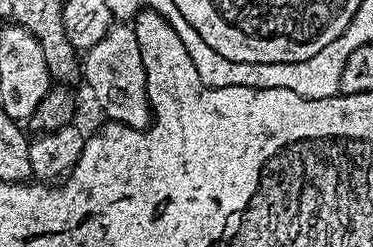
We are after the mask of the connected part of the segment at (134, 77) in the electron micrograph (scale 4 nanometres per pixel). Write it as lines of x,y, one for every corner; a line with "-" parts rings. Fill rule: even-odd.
112,25
109,33
97,41
81,59
81,79
95,94
101,110
112,123
144,128
152,122
151,102
147,96
145,65
141,65
141,45
131,25

